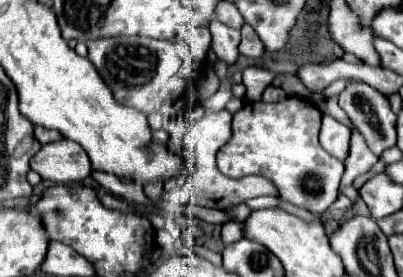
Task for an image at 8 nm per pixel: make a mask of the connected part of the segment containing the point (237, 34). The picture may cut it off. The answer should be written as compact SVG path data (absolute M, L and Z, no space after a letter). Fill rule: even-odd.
M213 19L209 23L209 29L211 29L211 35L213 35L213 51L219 59L223 59L227 65L235 63L237 57L239 57L239 39L241 39L241 31L239 29L233 29L233 27L227 27L223 23L219 23L217 19Z

